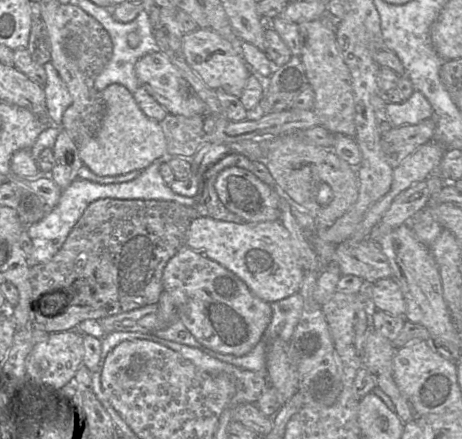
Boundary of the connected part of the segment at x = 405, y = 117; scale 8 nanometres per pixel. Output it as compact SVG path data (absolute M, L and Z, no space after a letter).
M416 90L403 103L388 103L386 111L393 127L416 125L434 116L429 101L421 92Z

